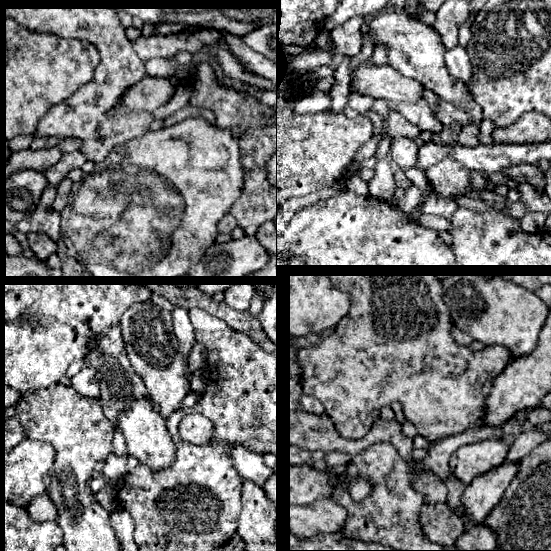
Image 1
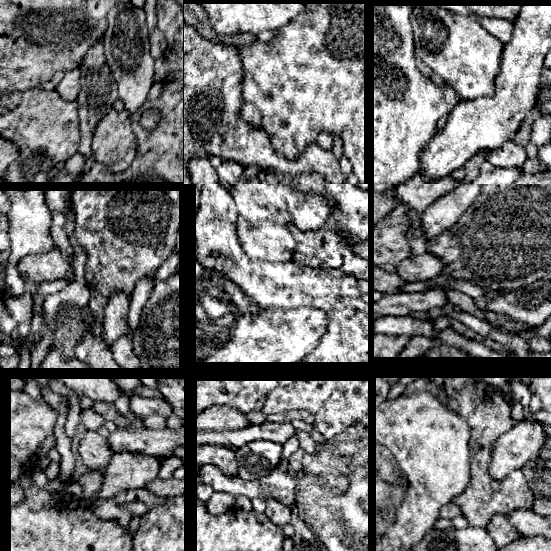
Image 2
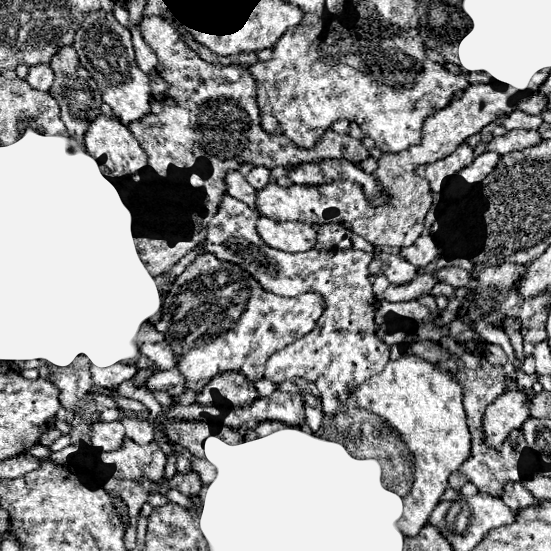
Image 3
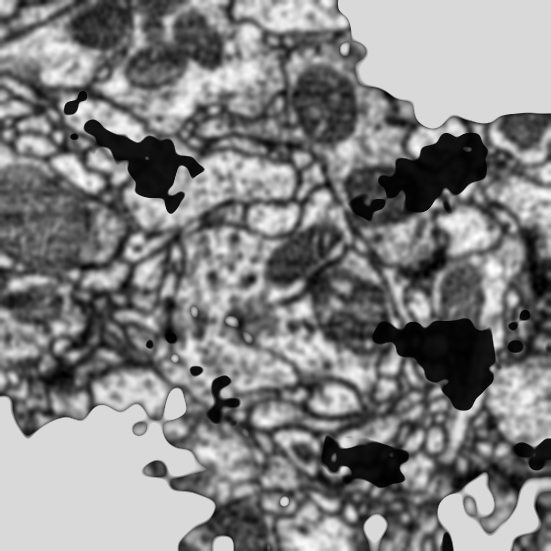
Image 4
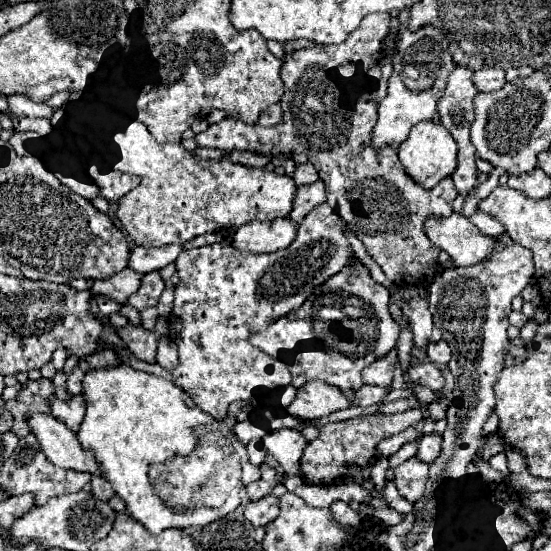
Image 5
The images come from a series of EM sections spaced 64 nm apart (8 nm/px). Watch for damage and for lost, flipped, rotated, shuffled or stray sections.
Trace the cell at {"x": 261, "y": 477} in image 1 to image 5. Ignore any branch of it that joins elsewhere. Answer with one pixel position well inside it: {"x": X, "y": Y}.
{"x": 306, "y": 198}

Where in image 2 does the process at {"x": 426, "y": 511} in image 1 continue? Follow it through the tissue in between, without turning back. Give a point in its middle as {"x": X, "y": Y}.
{"x": 383, "y": 246}

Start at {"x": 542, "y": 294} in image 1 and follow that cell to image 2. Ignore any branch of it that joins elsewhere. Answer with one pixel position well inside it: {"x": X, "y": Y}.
{"x": 500, "y": 29}

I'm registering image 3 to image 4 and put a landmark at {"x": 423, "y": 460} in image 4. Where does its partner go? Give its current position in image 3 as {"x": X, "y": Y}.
{"x": 130, "y": 459}

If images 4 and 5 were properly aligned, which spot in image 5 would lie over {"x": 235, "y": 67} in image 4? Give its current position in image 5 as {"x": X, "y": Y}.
{"x": 235, "y": 70}

